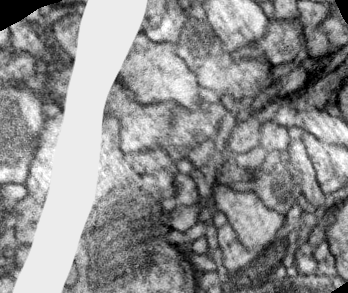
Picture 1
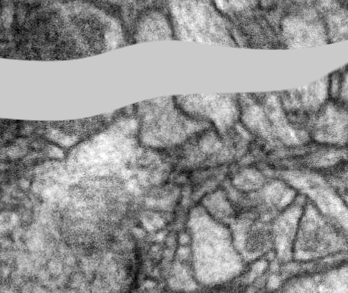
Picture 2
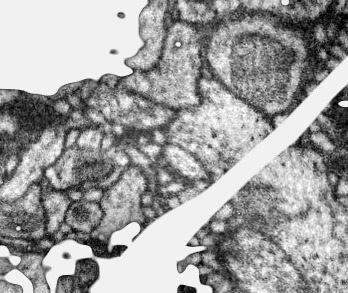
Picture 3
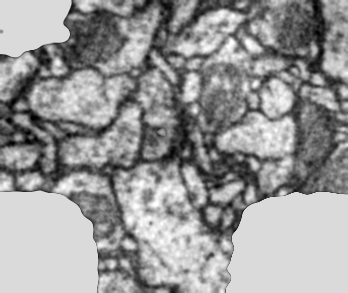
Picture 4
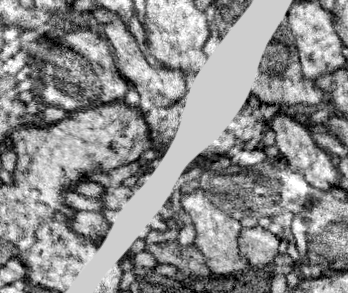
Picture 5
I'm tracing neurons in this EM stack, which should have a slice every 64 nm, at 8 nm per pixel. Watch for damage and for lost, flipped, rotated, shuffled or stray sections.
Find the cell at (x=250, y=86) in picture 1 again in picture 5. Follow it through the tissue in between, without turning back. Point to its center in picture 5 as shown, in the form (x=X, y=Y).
(x=272, y=69)

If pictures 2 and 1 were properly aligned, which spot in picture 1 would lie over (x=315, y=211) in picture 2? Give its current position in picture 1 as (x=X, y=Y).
(x=312, y=137)

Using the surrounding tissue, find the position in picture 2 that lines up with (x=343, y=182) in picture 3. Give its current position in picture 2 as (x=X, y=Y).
(x=16, y=187)

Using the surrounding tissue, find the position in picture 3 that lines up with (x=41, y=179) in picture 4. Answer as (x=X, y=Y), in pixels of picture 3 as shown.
(x=224, y=11)

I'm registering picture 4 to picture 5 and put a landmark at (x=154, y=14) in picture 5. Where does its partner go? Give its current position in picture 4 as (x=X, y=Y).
(x=59, y=115)

